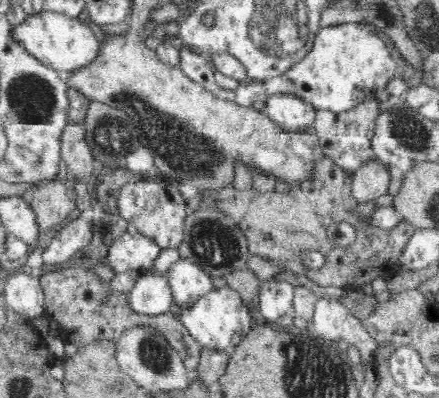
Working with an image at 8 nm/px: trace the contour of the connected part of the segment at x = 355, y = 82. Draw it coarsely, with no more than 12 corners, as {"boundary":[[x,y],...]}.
{"boundary":[[370,26],[320,28],[284,75],[218,87],[207,55],[175,43],[178,67],[240,106],[278,92],[316,111],[374,98],[397,67]]}

